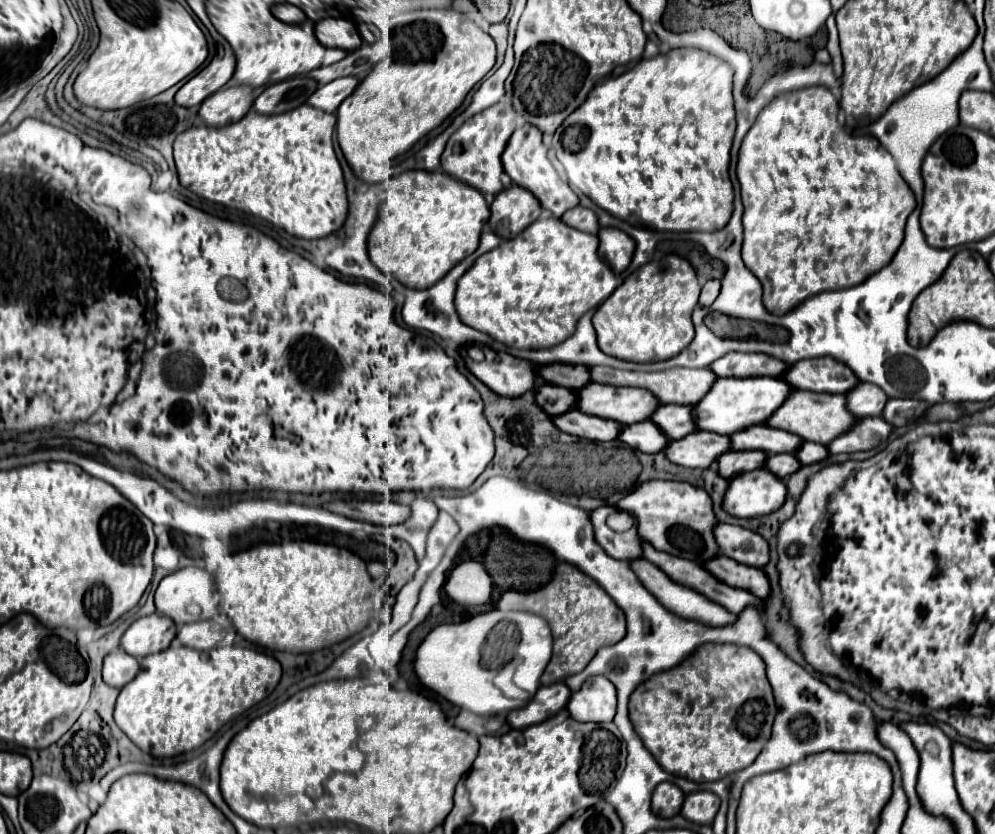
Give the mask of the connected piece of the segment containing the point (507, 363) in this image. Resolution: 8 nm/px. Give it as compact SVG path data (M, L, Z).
M482 345L486 359L484 361L472 361L466 359L466 367L472 375L480 377L484 385L488 385L494 393L506 395L506 397L520 397L528 391L534 391L534 365L530 365L524 359L512 357L504 351L494 351L486 345Z

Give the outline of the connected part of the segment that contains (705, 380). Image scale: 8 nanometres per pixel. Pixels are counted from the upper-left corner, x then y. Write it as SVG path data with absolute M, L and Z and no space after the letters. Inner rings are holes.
M590 367L592 373L592 381L596 383L606 383L606 385L616 385L616 387L640 387L646 389L650 393L654 393L654 397L662 403L678 403L678 405L694 405L698 403L708 389L712 387L712 383L716 381L716 375L708 369L682 369L682 367L674 367L674 369L666 369L666 371L658 371L658 373L642 373L642 371L620 371L614 367Z

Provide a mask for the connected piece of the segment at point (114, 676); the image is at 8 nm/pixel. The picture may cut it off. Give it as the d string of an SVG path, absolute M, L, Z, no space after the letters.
M116 651L104 659L102 679L112 687L122 689L126 683L130 683L138 675L138 671L140 671L140 663L132 655L124 651Z

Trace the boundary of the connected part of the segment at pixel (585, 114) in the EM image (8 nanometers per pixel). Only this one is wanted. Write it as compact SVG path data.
M670 49L664 55L656 55L652 59L640 59L620 77L608 77L602 83L598 83L596 89L592 89L592 93L584 101L584 105L580 105L580 109L570 113L564 119L564 125L558 129L556 141L560 147L556 147L556 157L566 169L568 183L580 189L598 207L606 209L610 215L618 219L624 219L636 227L646 227L656 231L718 231L728 223L732 215L734 191L728 167L730 167L730 147L734 131L736 131L736 119L734 119L734 99L732 99L732 67L720 57L714 57L702 49Z

